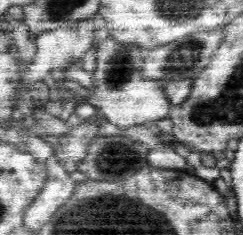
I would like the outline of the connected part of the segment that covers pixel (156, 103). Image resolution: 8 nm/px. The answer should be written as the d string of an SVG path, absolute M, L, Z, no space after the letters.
M108 37L98 46L97 69L93 73L95 91L86 98L86 102L98 109L107 121L120 129L130 126L153 126L158 119L164 119L172 109L164 85L158 79L148 79L143 74L143 65L147 50L135 43L119 43Z

